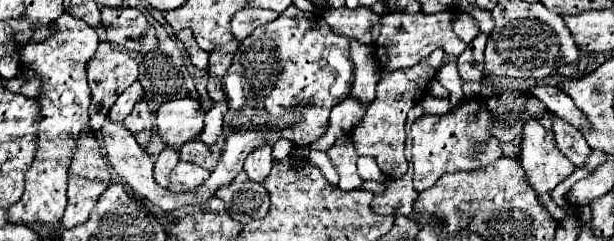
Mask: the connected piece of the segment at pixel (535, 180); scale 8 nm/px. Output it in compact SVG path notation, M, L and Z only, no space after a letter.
M531 118L529 122L525 122L525 126L523 126L523 136L521 136L521 138L523 138L523 140L521 140L521 166L523 166L525 174L527 174L527 180L529 180L529 184L533 186L533 190L537 192L539 200L543 202L543 206L551 212L551 216L553 216L557 222L561 222L563 210L551 200L549 194L551 194L551 190L553 190L561 180L565 180L565 178L575 170L575 166L569 162L569 158L565 158L565 156L557 150L553 132L551 132L551 130L545 130L535 118Z

